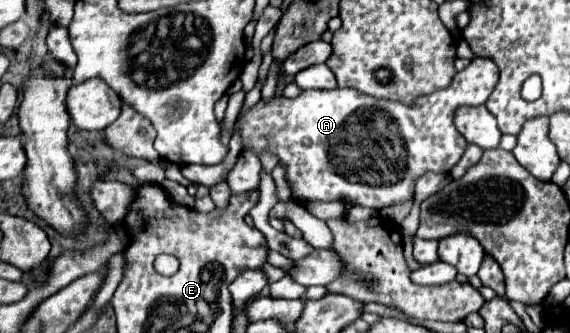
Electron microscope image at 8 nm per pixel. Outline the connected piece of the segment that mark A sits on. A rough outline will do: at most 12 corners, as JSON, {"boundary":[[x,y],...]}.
{"boundary":[[475,58],[413,106],[303,90],[239,112],[291,194],[381,210],[449,172],[457,106],[499,80]]}

